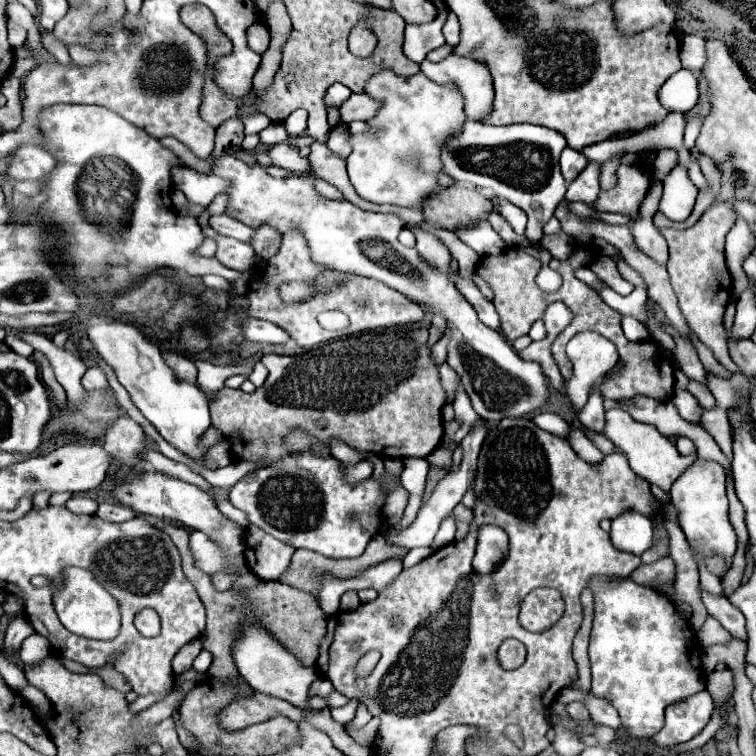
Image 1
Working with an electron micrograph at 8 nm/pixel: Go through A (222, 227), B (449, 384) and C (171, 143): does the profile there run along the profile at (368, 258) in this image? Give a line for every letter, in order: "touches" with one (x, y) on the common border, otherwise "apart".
A: touches (238, 220)
B: touches (454, 371)
C: touches (209, 165)

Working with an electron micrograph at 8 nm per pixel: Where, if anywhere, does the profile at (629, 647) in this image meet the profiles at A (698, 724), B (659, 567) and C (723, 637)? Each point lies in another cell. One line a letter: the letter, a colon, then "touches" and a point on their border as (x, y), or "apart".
A: touches (668, 706)
B: touches (638, 582)
C: touches (698, 639)

